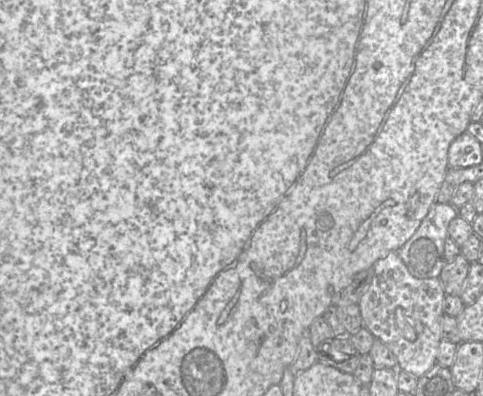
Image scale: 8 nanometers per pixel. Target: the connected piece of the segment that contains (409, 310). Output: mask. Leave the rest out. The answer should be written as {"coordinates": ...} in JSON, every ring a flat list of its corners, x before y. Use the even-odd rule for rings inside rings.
{"coordinates":[[391,252,372,266,372,281,358,302,363,327,381,340,394,354,398,370,420,377,437,363,437,353,442,337,441,320,446,293,439,278,420,279,412,276,398,256],[407,317,421,321,423,331,414,341,407,340,400,332]]}

